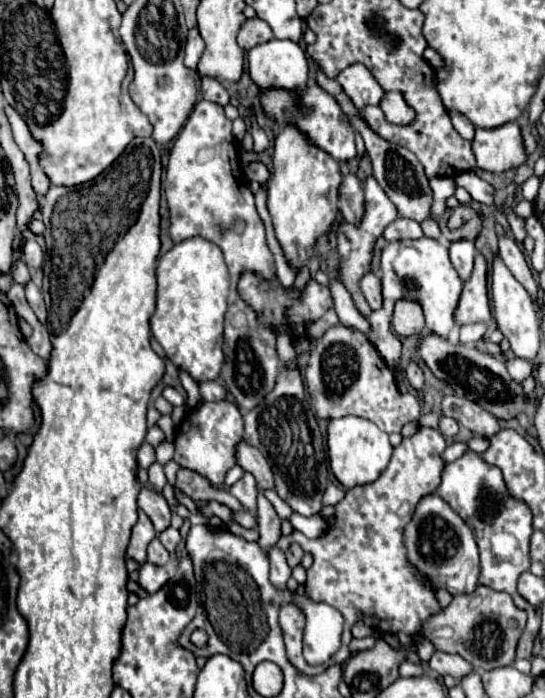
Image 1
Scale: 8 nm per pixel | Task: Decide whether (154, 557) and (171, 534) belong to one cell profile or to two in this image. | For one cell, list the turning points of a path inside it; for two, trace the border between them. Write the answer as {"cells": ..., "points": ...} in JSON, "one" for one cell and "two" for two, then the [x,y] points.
{"cells":"two","points":[[158,537],[161,540],[161,543],[165,546],[165,549],[168,549],[169,553],[171,553],[171,555],[174,558]]}

